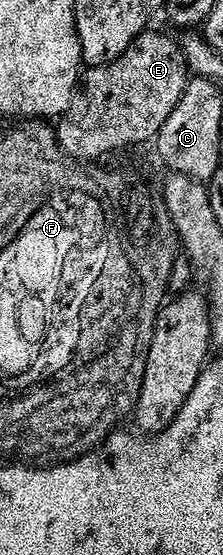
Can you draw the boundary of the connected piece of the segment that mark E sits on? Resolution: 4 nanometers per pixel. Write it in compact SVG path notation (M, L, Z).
M146 31L113 63L108 63L106 66L88 68L86 70L78 90L81 99L79 99L77 107L73 109L73 114L69 115L69 121L63 123L63 127L61 127L61 137L63 137L63 141L60 146L64 148L66 156L77 161L89 161L85 159L99 159L109 153L111 153L111 155L118 154L119 150L121 150L121 145L127 145L127 143L133 143L133 141L139 141L139 139L145 139L145 137L151 137L156 140L157 136L159 136L162 131L163 125L170 119L171 113L178 107L178 103L182 101L182 97L185 95L190 79L191 71L187 66L187 55L184 48L180 47L175 40L167 35Z

